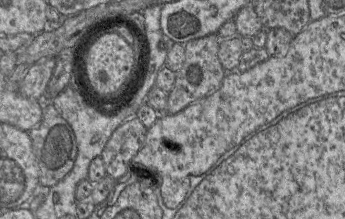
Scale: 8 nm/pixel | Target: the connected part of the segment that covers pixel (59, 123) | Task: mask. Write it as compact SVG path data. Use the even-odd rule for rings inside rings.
M44 103L41 123L29 131L39 166L40 187L53 187L72 170L77 157L77 141L70 124L53 103Z

